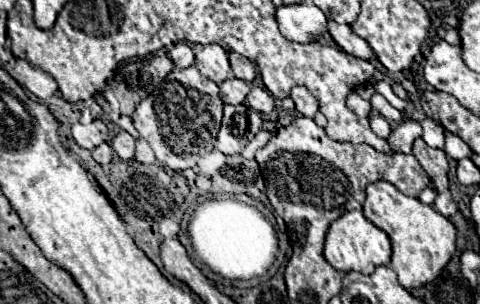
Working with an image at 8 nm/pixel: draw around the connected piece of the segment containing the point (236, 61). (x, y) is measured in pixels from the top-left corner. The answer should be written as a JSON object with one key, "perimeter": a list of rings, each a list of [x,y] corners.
{"perimeter":[[[230,53],[230,67],[234,71],[234,75],[238,79],[244,79],[246,83],[252,83],[256,79],[256,69],[254,69],[254,63],[238,53]]]}

